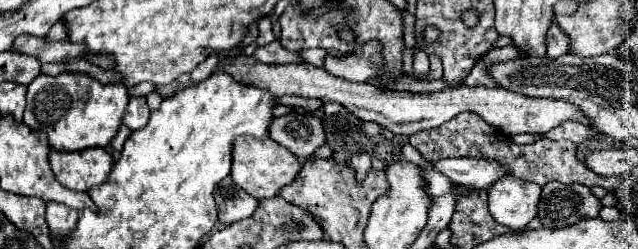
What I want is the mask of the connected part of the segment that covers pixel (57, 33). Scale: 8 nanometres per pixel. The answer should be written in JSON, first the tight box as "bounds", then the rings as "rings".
{"bounds":[47,19,69,41],"rings":[[[61,19],[61,21],[57,21],[57,23],[51,27],[51,31],[47,33],[47,39],[51,39],[51,41],[66,40],[68,37],[69,35],[67,35],[67,27],[65,27],[63,19]]]}

